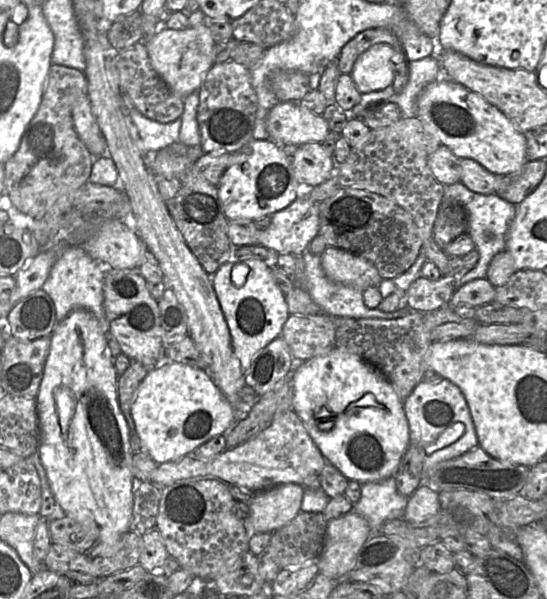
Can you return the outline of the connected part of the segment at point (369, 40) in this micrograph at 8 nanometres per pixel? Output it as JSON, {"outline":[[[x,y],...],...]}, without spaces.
{"outline":[[[387,28],[364,30],[346,43],[336,58],[336,64],[341,74],[350,74],[358,57],[371,46],[380,43],[401,49],[398,37],[391,30]]]}

